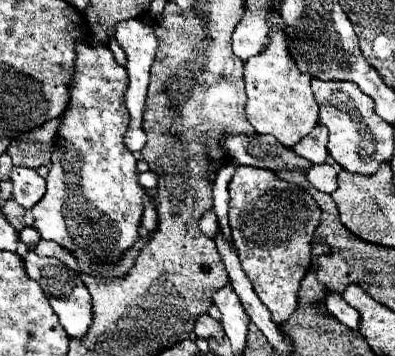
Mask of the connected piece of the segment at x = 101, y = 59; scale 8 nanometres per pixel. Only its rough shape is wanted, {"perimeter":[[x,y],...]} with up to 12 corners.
{"perimeter":[[76,42],[34,228],[86,264],[136,240],[126,68]]}

